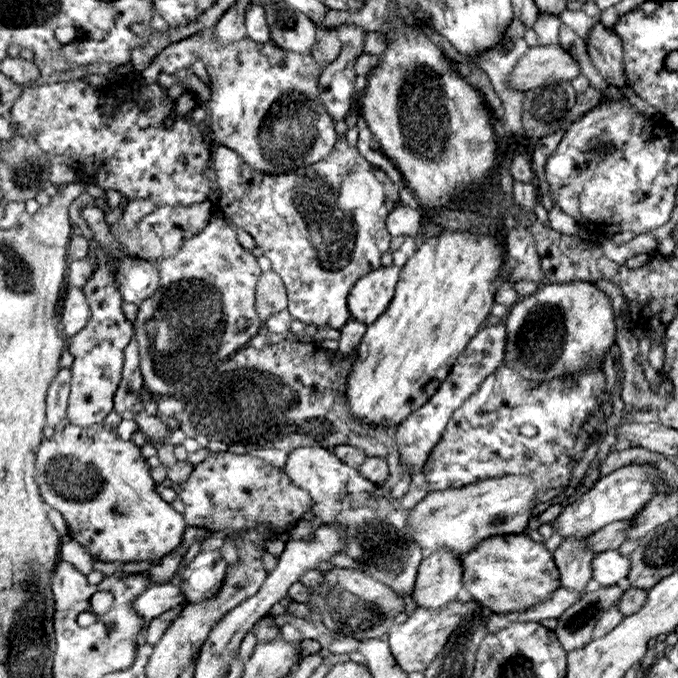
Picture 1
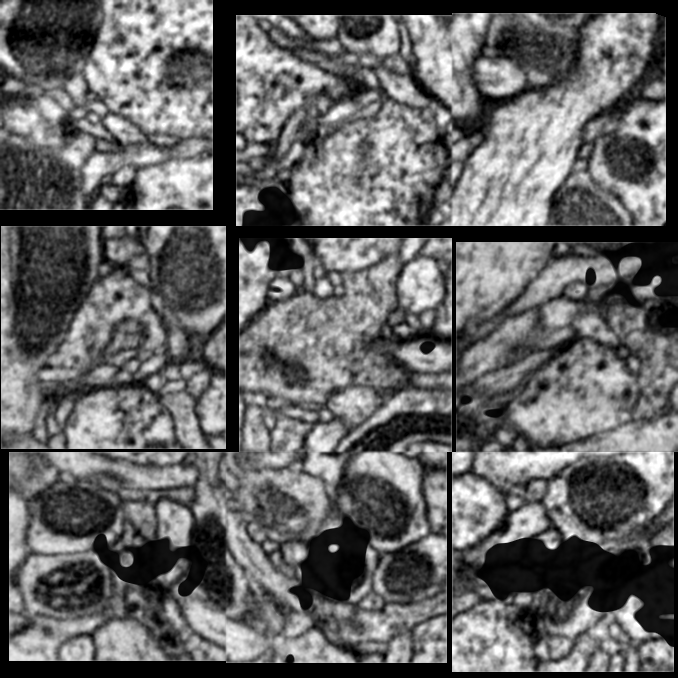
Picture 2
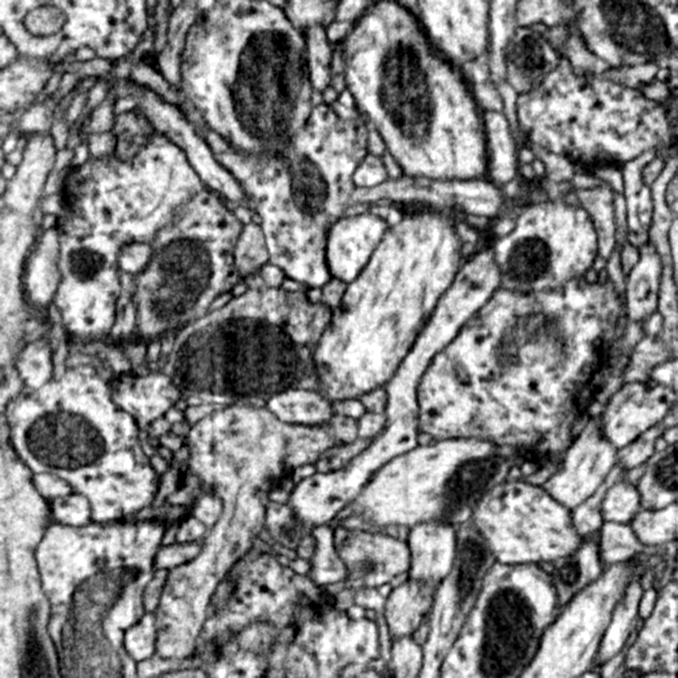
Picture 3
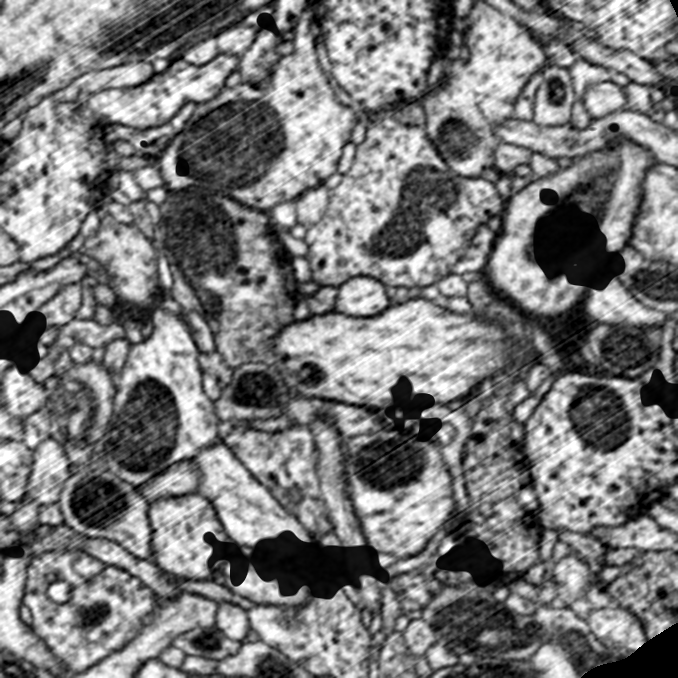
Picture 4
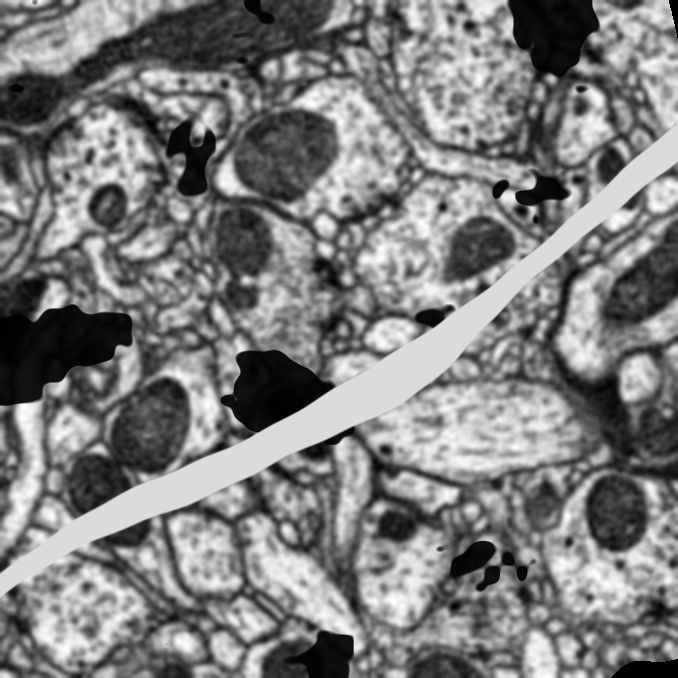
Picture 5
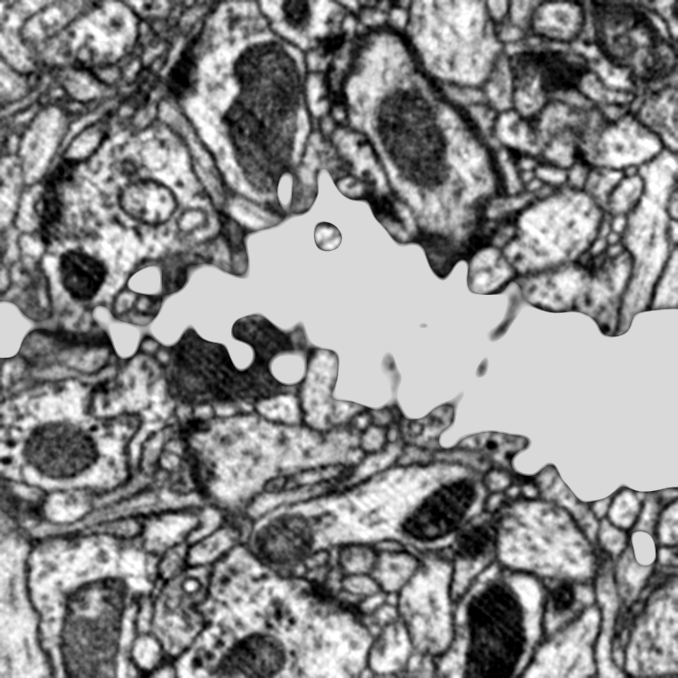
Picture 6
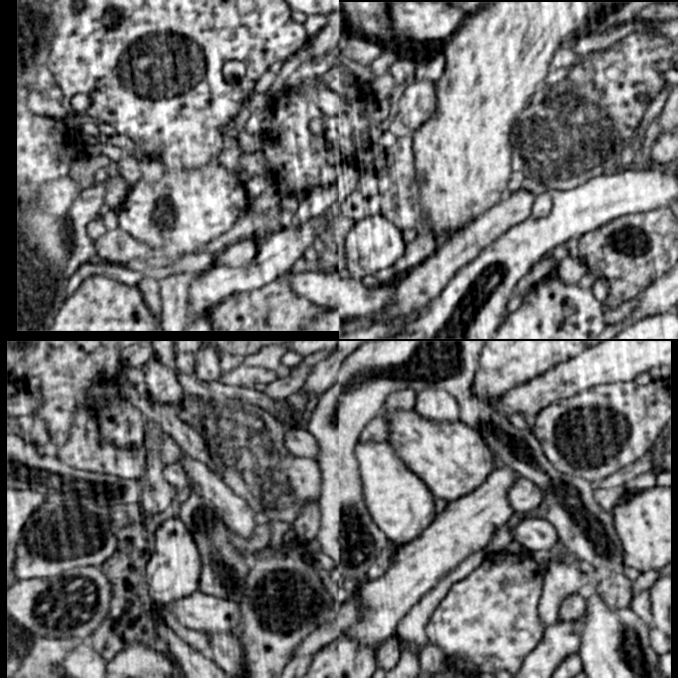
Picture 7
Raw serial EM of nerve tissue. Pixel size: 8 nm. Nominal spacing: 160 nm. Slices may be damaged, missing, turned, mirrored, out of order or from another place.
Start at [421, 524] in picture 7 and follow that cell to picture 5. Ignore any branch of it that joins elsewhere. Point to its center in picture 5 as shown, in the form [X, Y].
[177, 418]

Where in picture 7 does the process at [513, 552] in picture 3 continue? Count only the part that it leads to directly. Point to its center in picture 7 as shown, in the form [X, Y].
[453, 461]

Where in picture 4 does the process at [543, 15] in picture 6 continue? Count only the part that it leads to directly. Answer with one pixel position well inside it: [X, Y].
[607, 301]

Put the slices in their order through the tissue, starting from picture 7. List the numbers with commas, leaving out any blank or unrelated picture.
7, 2, 5, 4, 1, 3, 6

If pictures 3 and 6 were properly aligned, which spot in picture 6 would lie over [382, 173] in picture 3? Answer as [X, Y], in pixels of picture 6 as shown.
[382, 181]

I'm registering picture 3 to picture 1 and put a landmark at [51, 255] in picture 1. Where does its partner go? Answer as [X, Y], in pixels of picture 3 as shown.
[39, 220]

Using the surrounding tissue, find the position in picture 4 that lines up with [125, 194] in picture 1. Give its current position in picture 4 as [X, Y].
[325, 23]

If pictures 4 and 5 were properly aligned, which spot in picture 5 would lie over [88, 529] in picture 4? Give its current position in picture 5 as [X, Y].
[81, 507]

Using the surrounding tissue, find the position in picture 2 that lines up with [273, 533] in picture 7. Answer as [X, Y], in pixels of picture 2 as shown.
[266, 542]

